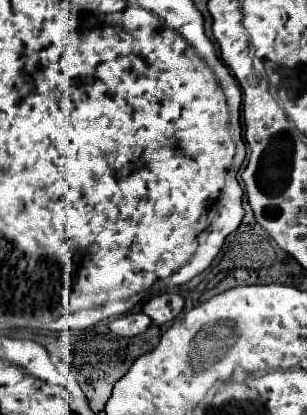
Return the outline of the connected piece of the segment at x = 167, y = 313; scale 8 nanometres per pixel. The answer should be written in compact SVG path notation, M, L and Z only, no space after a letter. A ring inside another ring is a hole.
M156 294L152 296L144 306L142 312L146 316L150 316L152 324L162 326L170 320L174 320L184 308L184 300L178 294Z

